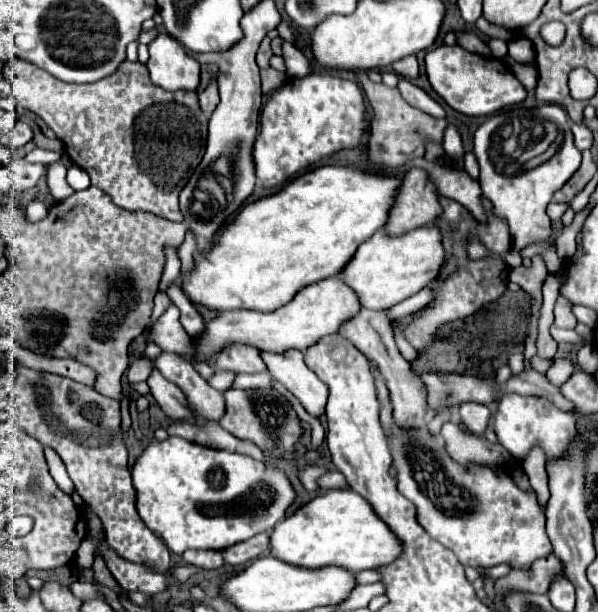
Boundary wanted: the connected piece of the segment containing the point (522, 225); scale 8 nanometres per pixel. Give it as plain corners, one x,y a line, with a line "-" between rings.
547,104
547,106
541,106
541,108
535,108
531,112
525,110
525,114
533,114
533,118
549,118
553,120
553,124
557,128
561,128
565,140
561,144
559,152
549,158
547,162
543,162
541,166
533,168
533,170
527,170
519,176
513,176
513,178
507,178
503,174
499,174
501,168
497,168
495,164
495,138
497,138
497,130
503,126
503,116
501,114
495,114
491,116
485,124
479,126
479,130
475,132
473,136
473,154
477,158
477,162
481,162
481,176
479,176
479,184
483,188
483,196
491,202
491,212
505,220
507,226
509,226
509,234
511,234
511,242
513,242
513,248
515,250
523,250
531,244
539,244
539,242
547,242
549,248
547,252
541,254
545,266
547,266
547,272
549,274
557,274
559,268
563,266
563,260
559,260
557,252
555,252
555,240
553,240
553,228
551,228
551,220
549,216
545,214
545,208
547,204
553,200
554,193
559,190
573,174
575,170
579,168
581,164
581,152
575,148
573,144
573,134
569,130
569,124
567,124
567,114
561,106
557,104

